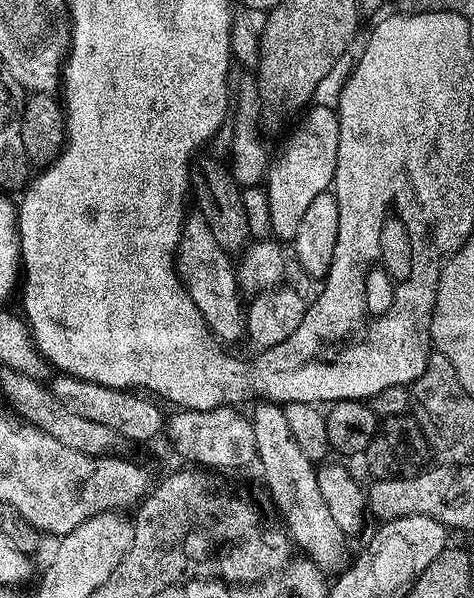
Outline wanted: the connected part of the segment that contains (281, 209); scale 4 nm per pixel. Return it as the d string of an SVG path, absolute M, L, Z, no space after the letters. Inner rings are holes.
M313 104L300 119L301 121L293 127L292 134L285 139L280 154L276 158L273 156L267 166L270 233L273 238L284 243L291 242L302 215L317 198L318 193L331 190L336 180L340 120L336 118L335 108L331 105Z

